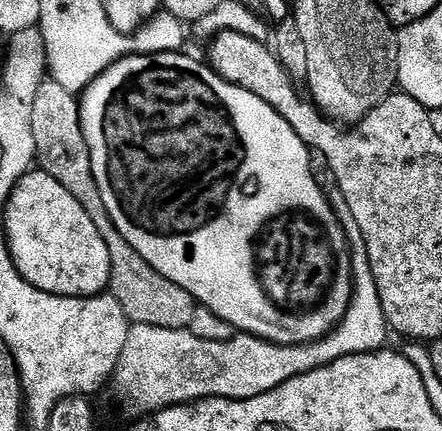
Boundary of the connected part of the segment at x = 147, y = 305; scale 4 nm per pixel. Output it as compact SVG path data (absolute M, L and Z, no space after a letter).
M45 80L38 88L32 109L32 127L34 128L34 148L39 169L45 170L82 208L86 208L86 216L94 220L94 228L106 240L111 262L111 280L109 293L115 296L128 319L134 324L150 324L151 327L174 328L187 330L198 307L194 299L184 288L173 281L166 280L156 269L150 267L146 260L135 252L110 220L110 212L106 212L106 204L102 201L102 192L98 192L98 180L94 180L94 168L90 160L90 148L86 144L86 136L80 123L80 104L77 95L66 92L62 84Z

